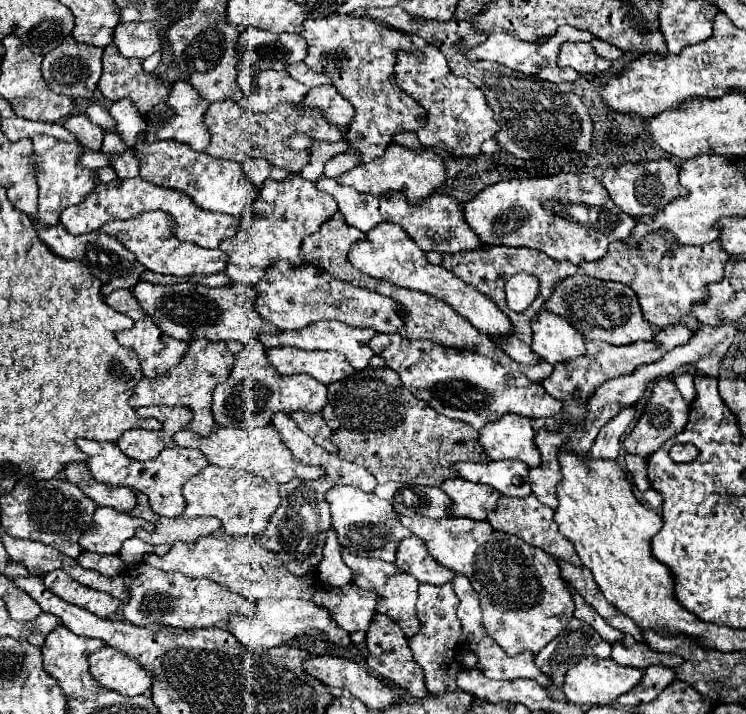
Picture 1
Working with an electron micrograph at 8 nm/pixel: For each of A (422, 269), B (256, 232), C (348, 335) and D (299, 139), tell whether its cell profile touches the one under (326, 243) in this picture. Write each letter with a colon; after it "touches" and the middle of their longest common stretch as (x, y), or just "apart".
A: touches (348, 258)
B: touches (312, 234)
C: apart
D: apart

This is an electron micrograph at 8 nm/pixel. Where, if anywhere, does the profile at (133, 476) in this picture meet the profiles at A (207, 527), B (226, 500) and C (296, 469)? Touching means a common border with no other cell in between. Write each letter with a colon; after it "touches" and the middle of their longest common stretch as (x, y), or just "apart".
A: touches (153, 510)
B: touches (185, 483)
C: touches (195, 448)

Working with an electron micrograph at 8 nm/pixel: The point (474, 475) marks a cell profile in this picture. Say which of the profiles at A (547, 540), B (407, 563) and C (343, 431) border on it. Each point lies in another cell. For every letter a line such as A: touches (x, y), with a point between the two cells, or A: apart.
A: touches (517, 497)
B: apart
C: touches (466, 461)

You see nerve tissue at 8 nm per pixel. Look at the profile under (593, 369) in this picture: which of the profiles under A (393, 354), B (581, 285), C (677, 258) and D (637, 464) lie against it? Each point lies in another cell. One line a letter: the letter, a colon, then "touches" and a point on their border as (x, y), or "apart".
A: touches (553, 397)
B: touches (620, 345)
C: touches (677, 325)
D: apart

